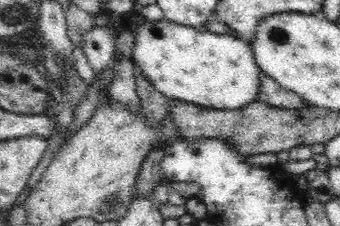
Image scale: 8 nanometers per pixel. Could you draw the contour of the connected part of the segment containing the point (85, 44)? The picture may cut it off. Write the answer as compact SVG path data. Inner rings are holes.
M93 27L82 42L83 53L96 74L110 67L115 52L115 37L109 35L107 27Z

